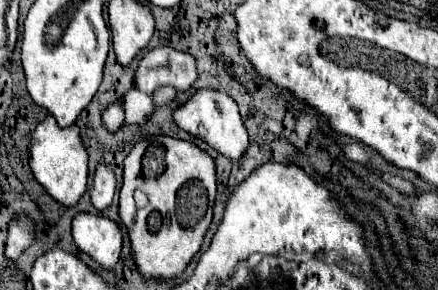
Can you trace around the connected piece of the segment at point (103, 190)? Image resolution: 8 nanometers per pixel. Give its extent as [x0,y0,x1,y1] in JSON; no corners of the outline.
[91,162,115,210]

